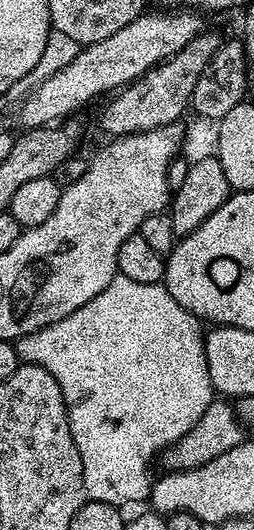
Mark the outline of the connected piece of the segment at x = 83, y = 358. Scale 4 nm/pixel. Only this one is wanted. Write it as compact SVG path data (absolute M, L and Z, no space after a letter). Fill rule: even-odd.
M121 275L114 277L96 299L88 299L84 307L72 311L64 319L44 327L40 331L30 333L26 337L18 338L16 342L19 358L27 365L39 365L52 375L60 383L60 391L64 395L64 403L68 411L68 423L72 431L72 439L76 443L76 451L80 451L80 463L84 467L84 491L91 501L108 503L119 507L126 507L129 501L145 502L150 495L152 476L150 477L150 464L155 464L156 458L165 453L170 446L177 443L184 435L200 423L200 415L208 411L208 407L216 400L216 394L212 387L212 379L208 375L208 359L206 358L206 343L204 340L204 329L197 317L191 315L166 289L165 284L159 283L135 283Z

